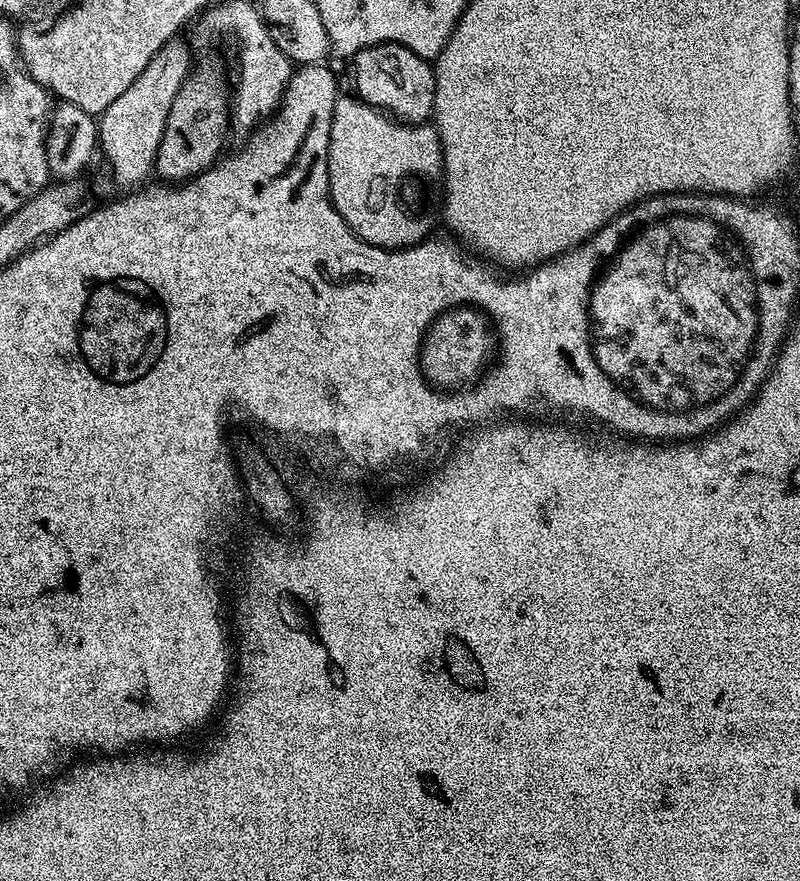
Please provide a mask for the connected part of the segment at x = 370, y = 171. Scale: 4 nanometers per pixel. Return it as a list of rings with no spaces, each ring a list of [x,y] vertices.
[[[353,95],[337,97],[327,146],[328,192],[332,205],[357,238],[389,250],[429,239],[431,218],[405,208],[402,187],[414,174],[437,177],[442,171],[441,140],[433,125],[401,123]]]

